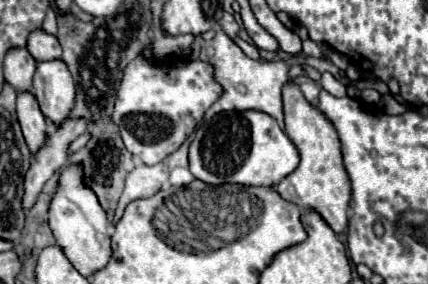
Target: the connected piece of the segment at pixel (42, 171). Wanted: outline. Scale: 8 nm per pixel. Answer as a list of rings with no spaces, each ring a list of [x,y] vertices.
[[[68,118],[60,128],[52,128],[48,132],[48,144],[38,154],[34,154],[32,166],[24,178],[24,200],[22,200],[24,210],[30,210],[44,182],[66,162],[68,158],[66,144],[84,132],[86,120],[72,120],[72,118]]]

